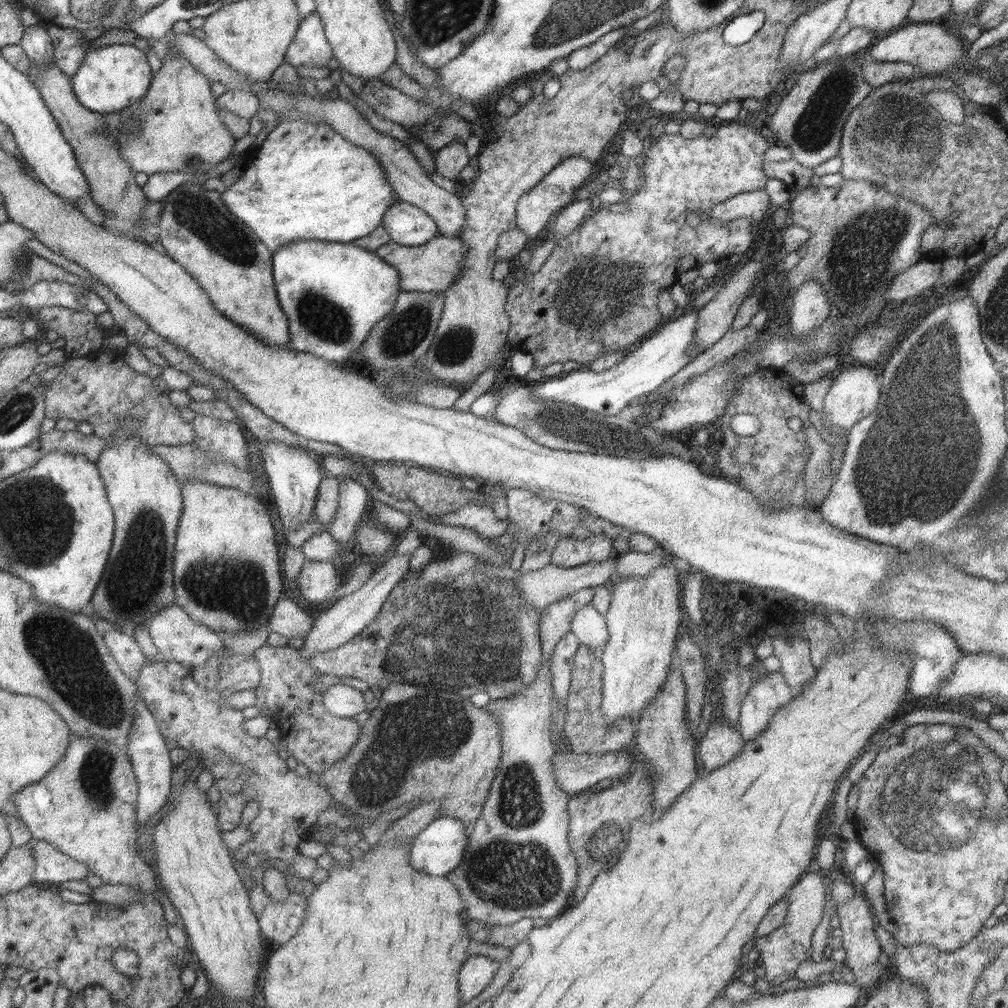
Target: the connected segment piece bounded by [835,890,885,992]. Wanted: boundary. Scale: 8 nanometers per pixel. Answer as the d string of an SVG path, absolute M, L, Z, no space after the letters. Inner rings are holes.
M857 890L849 900L840 902L836 906L835 914L838 916L839 928L842 931L841 947L845 949L846 959L845 966L850 968L855 983L860 988L870 988L870 991L879 984L878 980L881 980L881 976L885 976L884 968L878 968L876 966L876 960L879 954L881 954L881 946L879 941L875 937L875 919L871 913L870 904L865 899L865 896Z

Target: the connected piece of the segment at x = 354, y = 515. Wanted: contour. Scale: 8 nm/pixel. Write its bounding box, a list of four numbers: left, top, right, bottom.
[327,476,370,544]

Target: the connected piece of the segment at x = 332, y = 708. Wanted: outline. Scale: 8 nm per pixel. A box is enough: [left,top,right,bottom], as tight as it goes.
[323,683,368,718]

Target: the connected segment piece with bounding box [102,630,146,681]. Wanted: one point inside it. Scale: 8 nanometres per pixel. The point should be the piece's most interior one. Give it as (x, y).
(123, 648)

